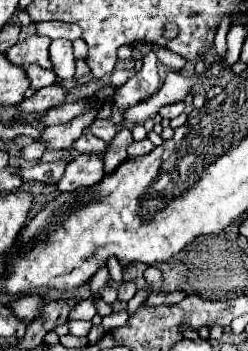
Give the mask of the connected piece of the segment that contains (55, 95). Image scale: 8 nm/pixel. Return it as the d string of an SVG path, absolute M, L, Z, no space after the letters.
M53 83L49 87L43 87L39 91L35 91L35 95L31 99L25 99L19 107L19 115L41 115L45 113L49 107L57 107L61 103L65 103L67 97L67 89L63 89L61 85Z

